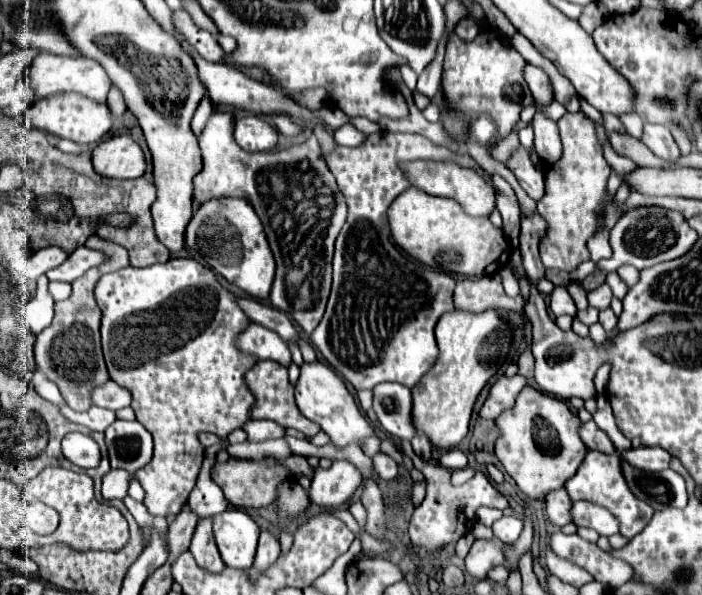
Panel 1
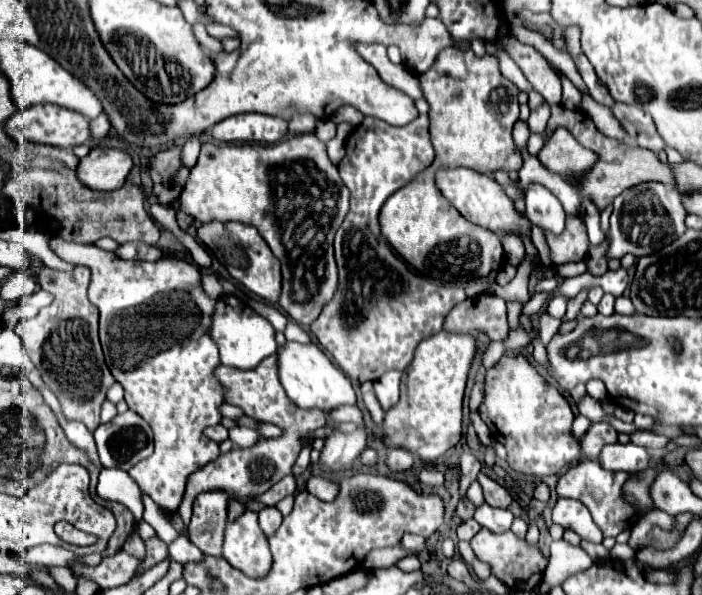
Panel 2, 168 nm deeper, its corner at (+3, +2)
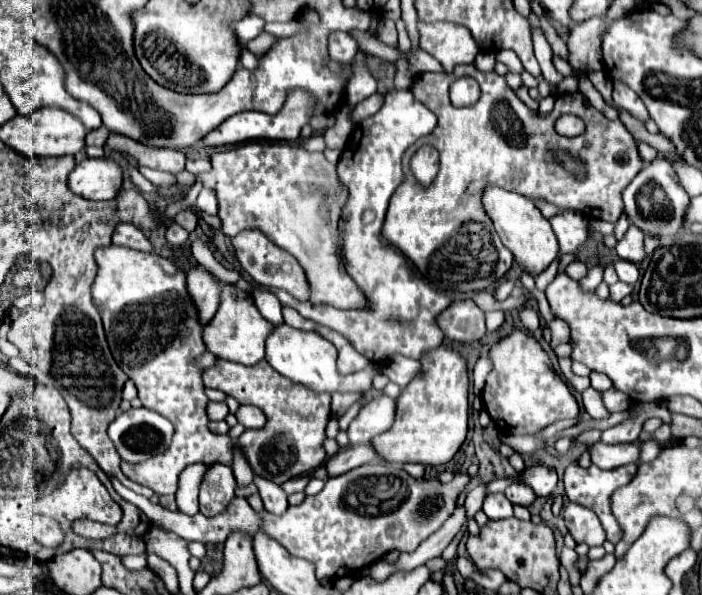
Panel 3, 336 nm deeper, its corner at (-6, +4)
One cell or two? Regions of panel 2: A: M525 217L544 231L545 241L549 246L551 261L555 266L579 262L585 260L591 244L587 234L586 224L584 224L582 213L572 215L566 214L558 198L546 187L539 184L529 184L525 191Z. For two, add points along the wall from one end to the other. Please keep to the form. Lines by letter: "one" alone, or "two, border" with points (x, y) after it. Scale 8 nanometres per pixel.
A: two, border (567, 214), (566, 223), (558, 235), (554, 235), (551, 232), (544, 233)

